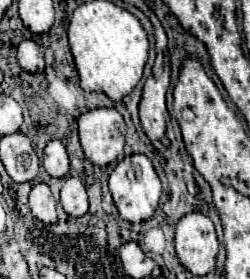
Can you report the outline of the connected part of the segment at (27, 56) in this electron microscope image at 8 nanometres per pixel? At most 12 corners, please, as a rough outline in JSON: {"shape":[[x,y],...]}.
{"shape":[[34,40],[16,48],[18,64],[26,72],[44,70],[44,52]]}

